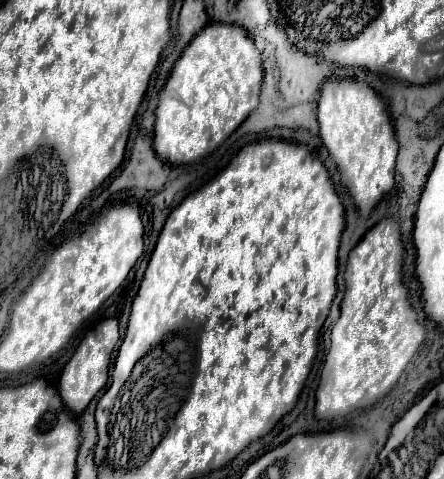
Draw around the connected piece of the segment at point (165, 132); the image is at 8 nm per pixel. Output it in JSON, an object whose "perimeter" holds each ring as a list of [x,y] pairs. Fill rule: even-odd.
{"perimeter":[[[214,22],[186,46],[160,92],[154,150],[172,164],[188,164],[214,152],[258,106],[262,58],[250,34],[238,24]]]}

